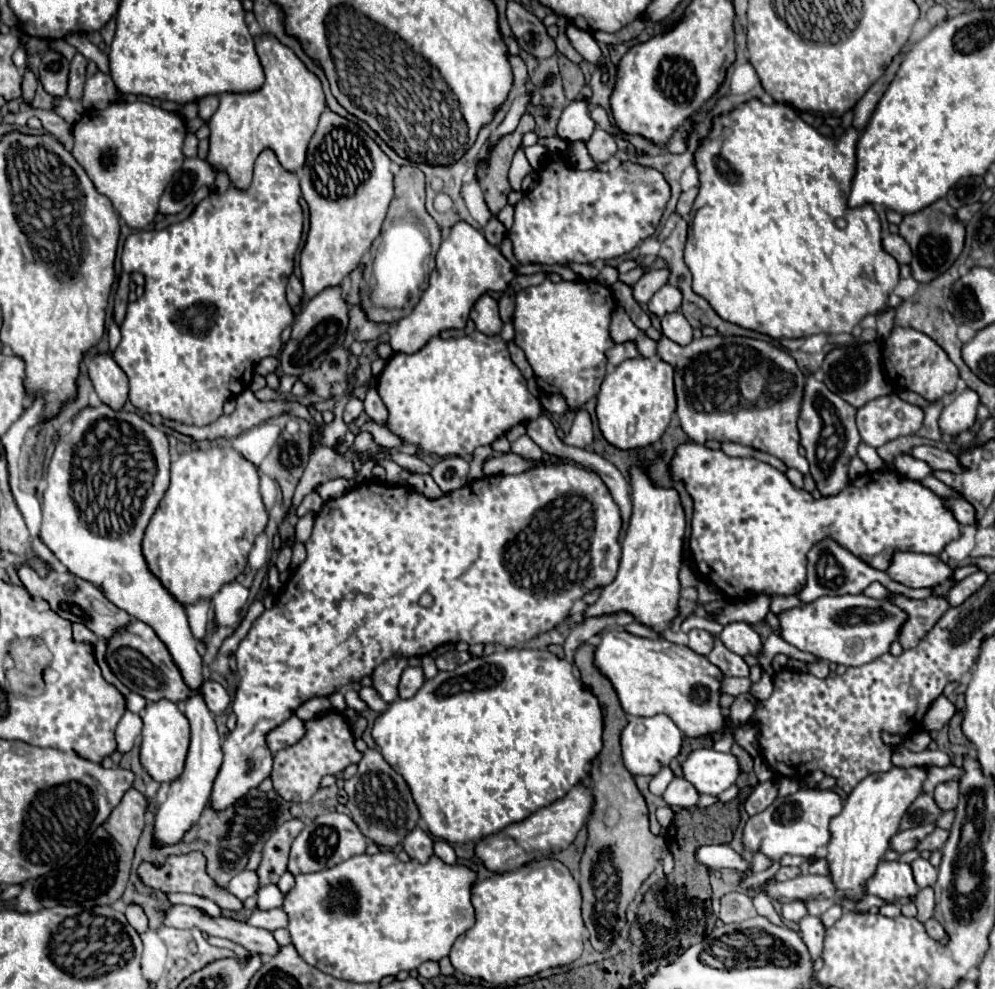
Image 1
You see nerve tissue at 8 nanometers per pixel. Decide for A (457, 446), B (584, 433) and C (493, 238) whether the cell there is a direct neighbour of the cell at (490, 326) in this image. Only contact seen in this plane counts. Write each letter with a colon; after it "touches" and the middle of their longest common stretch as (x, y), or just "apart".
A: touches (486, 334)
B: apart
C: apart

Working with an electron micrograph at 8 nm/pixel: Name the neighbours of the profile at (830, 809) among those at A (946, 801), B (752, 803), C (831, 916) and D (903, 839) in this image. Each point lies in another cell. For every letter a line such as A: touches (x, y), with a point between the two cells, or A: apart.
A: apart
B: touches (764, 809)
C: apart
D: apart

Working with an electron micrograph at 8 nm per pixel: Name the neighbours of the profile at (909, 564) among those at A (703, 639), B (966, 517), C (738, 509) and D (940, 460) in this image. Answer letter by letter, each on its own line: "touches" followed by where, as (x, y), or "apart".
A: apart
B: apart
C: touches (910, 551)
D: apart

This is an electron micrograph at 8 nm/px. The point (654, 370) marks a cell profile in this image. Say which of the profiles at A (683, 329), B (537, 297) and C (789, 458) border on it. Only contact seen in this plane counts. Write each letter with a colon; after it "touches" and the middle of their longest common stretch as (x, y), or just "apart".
A: apart
B: touches (602, 380)
C: touches (673, 380)

